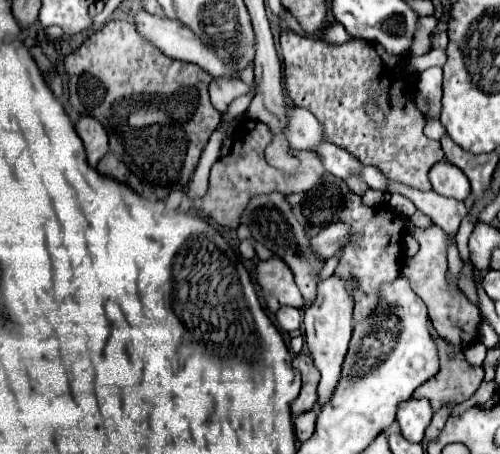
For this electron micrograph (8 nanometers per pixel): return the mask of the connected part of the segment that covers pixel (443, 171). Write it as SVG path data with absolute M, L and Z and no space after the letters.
M446 159L438 161L430 169L430 183L432 189L444 197L464 201L470 195L470 181L466 181L466 175L456 165L450 165Z

